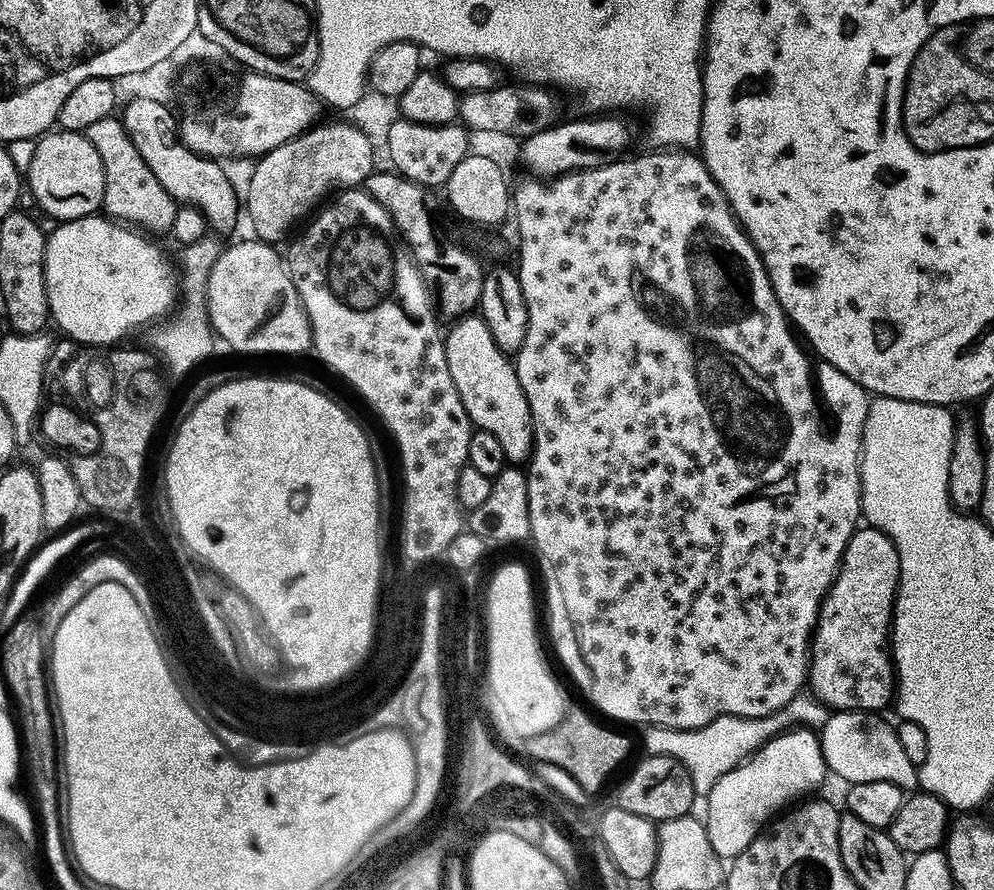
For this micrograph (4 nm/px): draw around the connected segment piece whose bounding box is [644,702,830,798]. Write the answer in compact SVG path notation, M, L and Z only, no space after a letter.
M814 702L800 703L788 704L782 711L766 718L723 716L710 722L710 726L689 732L679 732L673 728L648 728L644 736L648 743L647 751L653 756L669 756L678 761L688 772L697 797L704 798L714 790L714 786L718 786L722 778L726 778L726 774L745 764L759 748L765 748L774 738L793 731L797 726L807 726L812 730L823 729L830 715L829 709Z

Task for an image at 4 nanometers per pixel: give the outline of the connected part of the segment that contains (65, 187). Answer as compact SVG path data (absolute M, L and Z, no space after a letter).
M56 130L45 135L35 148L36 153L32 156L32 165L26 168L26 176L32 179L32 192L42 211L49 212L56 222L67 222L85 220L103 209L106 194L105 164L87 135Z

